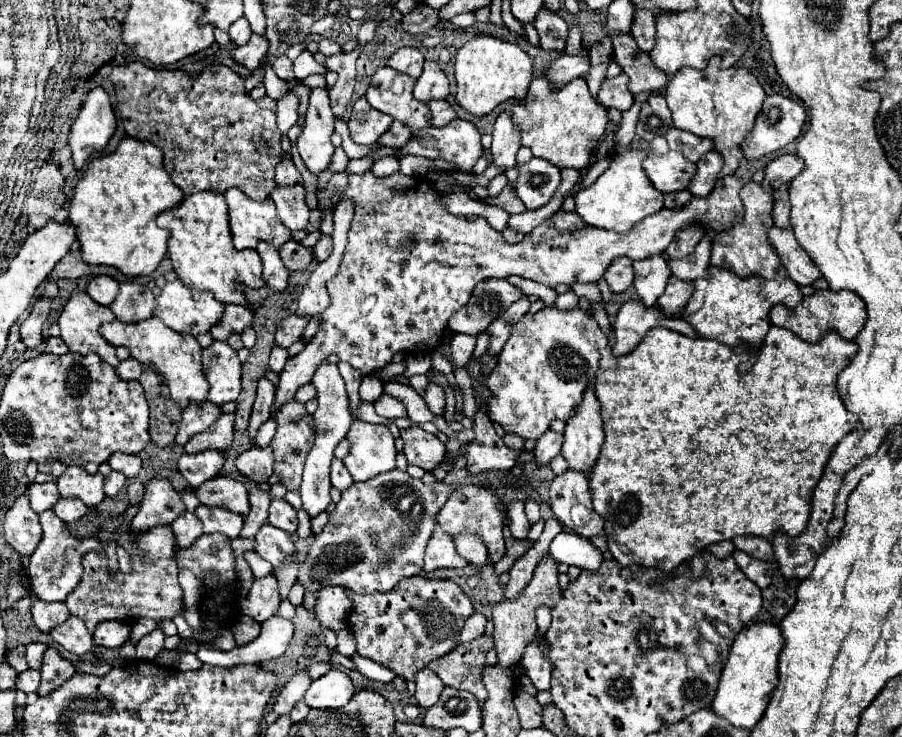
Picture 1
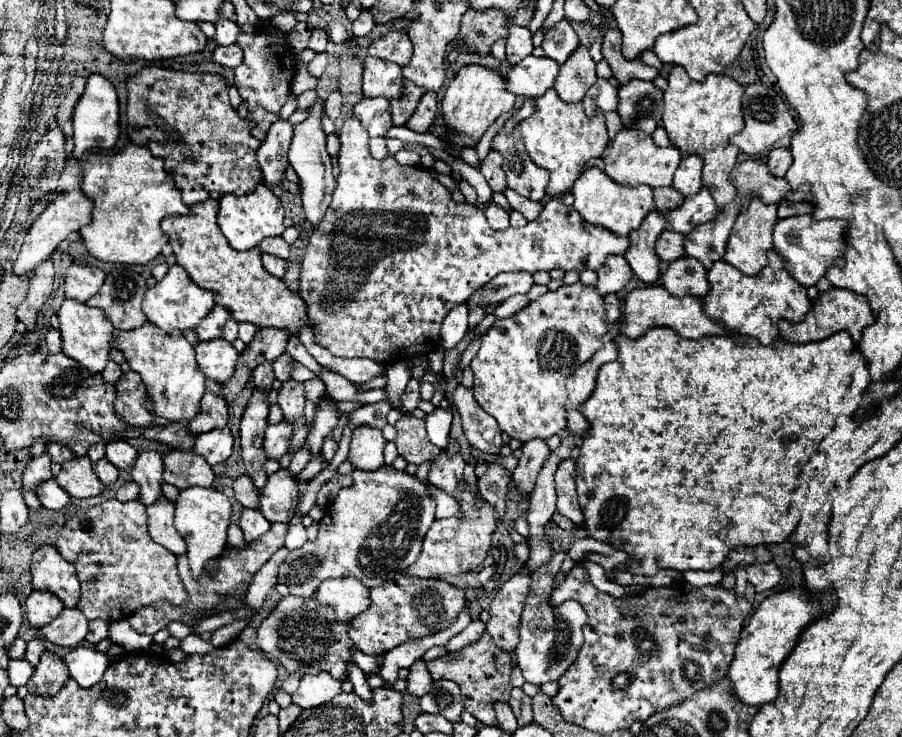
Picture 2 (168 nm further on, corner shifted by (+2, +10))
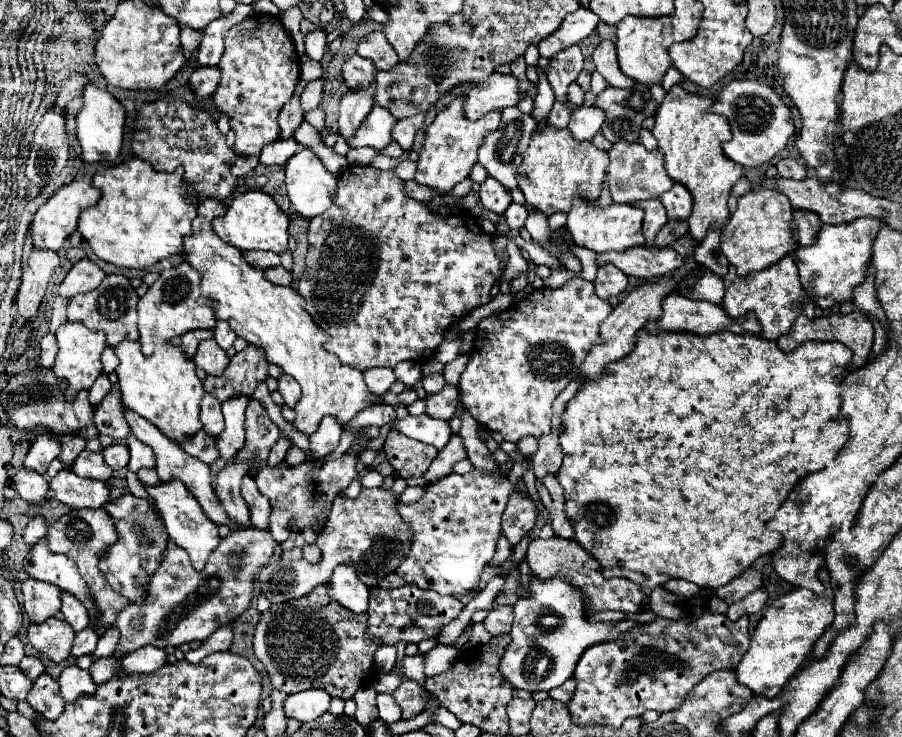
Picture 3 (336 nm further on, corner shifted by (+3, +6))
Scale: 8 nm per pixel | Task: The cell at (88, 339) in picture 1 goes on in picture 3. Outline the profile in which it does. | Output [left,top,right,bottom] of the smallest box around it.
[53,324,105,400]

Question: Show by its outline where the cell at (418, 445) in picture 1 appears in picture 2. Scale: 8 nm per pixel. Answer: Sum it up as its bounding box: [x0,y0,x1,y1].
[396,414,442,464]

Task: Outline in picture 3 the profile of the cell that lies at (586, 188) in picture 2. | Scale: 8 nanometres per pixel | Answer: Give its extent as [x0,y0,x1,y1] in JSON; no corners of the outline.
[567,200,645,252]

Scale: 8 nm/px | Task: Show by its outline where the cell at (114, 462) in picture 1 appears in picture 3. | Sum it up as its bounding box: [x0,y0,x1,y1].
[103,444,129,470]

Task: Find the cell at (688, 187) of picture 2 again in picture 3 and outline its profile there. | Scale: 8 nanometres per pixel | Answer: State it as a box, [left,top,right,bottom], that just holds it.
[661,184,693,220]

